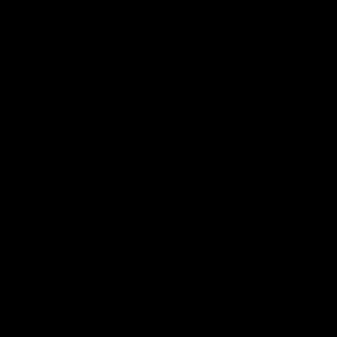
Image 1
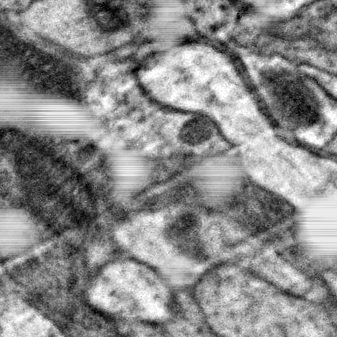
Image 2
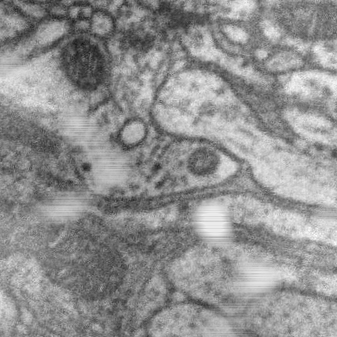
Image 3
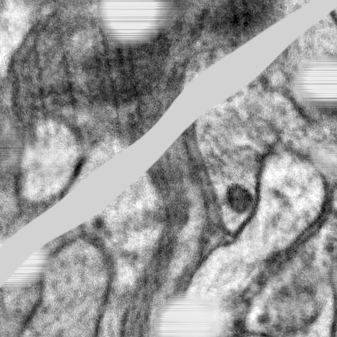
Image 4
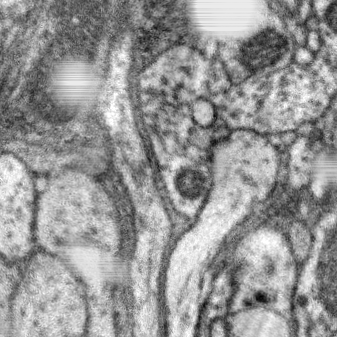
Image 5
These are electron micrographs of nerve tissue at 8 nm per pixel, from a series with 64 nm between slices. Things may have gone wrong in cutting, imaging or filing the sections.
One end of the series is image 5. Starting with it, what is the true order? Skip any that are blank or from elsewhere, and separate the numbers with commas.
5, 3, 4, 2

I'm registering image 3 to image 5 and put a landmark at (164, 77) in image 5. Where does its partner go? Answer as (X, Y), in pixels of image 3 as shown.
(95, 169)

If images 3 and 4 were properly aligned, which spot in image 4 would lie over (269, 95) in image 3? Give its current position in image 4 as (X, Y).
(305, 263)

